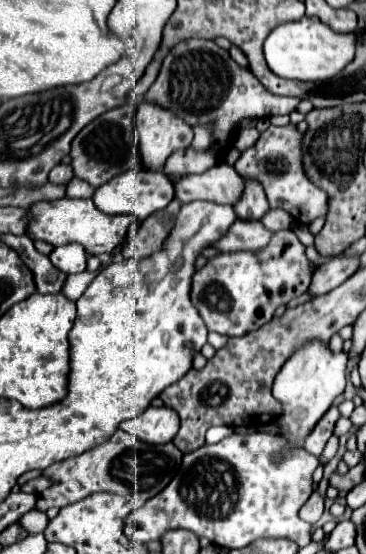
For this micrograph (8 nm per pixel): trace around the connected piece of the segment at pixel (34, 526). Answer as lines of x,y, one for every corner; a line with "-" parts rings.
30,510
30,514
26,514
20,524
24,526
24,530
28,530
28,534
36,534
36,532
44,532
46,524
48,524
48,516
46,512
40,512
40,510

